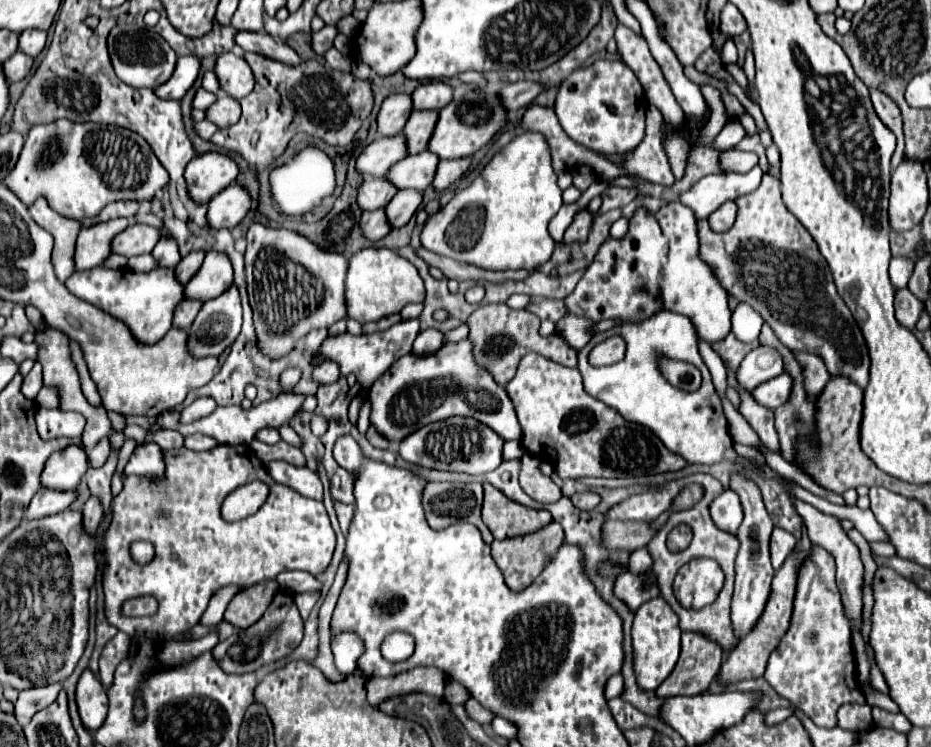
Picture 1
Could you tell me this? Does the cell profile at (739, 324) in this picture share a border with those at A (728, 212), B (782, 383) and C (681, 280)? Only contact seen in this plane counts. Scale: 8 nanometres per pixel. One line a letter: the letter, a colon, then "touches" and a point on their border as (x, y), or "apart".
A: apart
B: apart
C: touches (730, 322)

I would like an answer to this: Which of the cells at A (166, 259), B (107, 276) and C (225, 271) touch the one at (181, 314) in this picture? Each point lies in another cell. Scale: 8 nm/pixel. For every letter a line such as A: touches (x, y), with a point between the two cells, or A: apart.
A: apart
B: touches (173, 312)
C: touches (194, 298)

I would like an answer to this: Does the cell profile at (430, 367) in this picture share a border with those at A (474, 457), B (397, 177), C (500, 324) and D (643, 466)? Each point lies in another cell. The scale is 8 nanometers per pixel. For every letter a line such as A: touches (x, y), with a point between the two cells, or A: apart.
A: touches (452, 417)
B: apart
C: touches (481, 366)
D: touches (514, 410)

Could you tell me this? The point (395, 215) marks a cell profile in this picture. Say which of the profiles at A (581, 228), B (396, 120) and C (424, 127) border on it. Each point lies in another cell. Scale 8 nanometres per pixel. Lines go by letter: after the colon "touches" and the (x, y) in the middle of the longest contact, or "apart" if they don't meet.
A: apart
B: apart
C: apart

